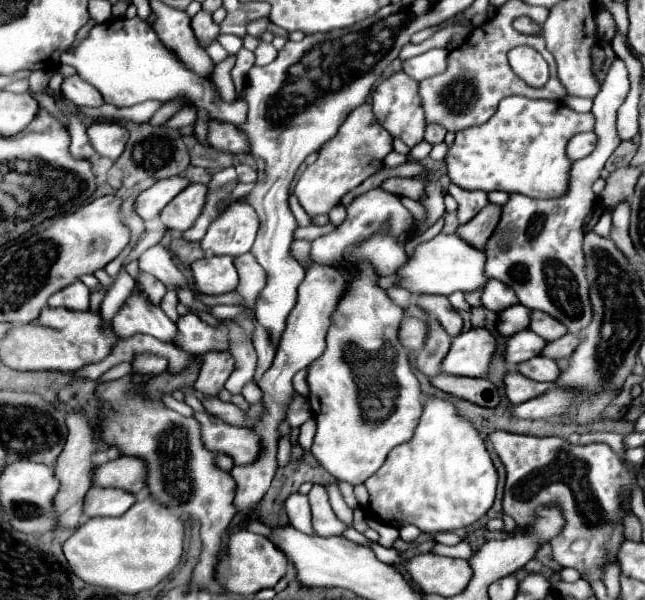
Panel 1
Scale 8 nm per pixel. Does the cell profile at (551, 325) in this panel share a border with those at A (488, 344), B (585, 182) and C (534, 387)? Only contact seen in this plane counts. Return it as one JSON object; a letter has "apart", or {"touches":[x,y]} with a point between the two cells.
{"A":"apart","B":{"touches":[553,317]},"C":"apart"}

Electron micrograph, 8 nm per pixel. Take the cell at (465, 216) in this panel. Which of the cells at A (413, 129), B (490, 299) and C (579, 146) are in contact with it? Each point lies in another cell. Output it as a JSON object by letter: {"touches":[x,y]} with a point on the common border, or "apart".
{"A":"apart","B":"apart","C":"apart"}

